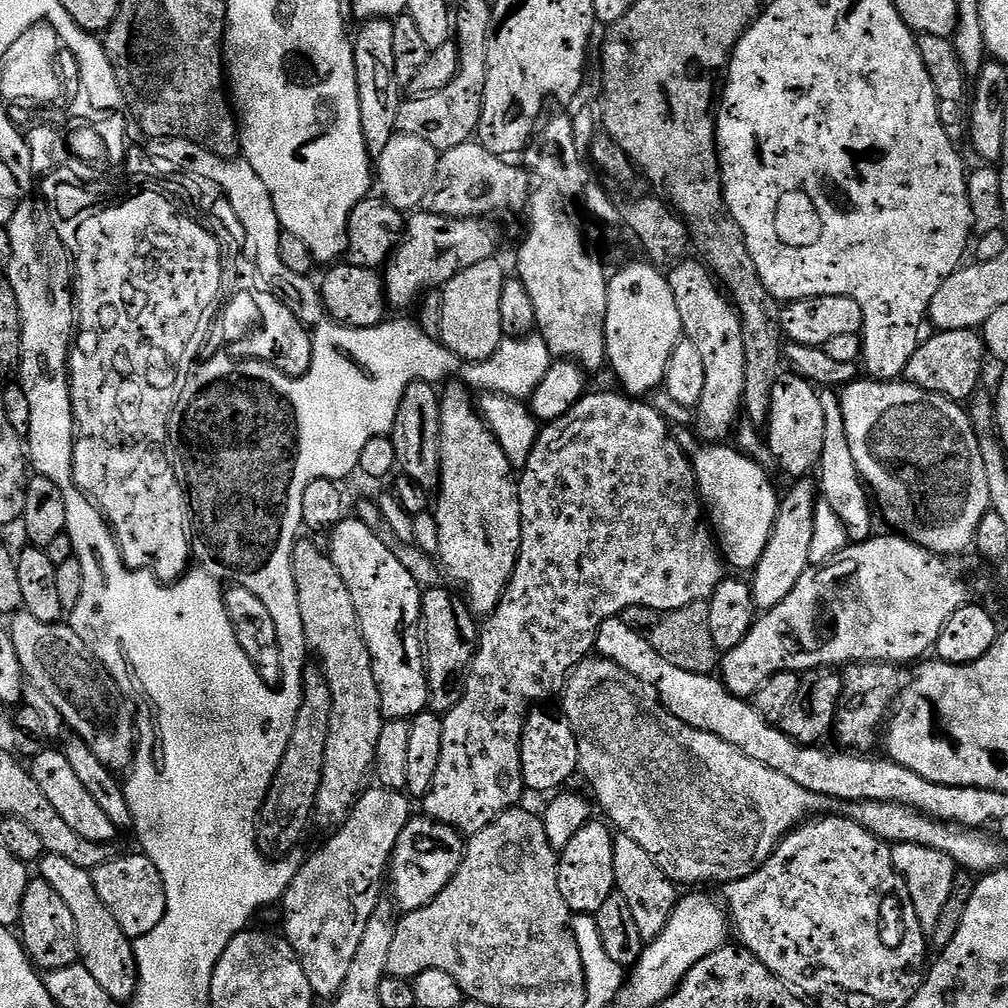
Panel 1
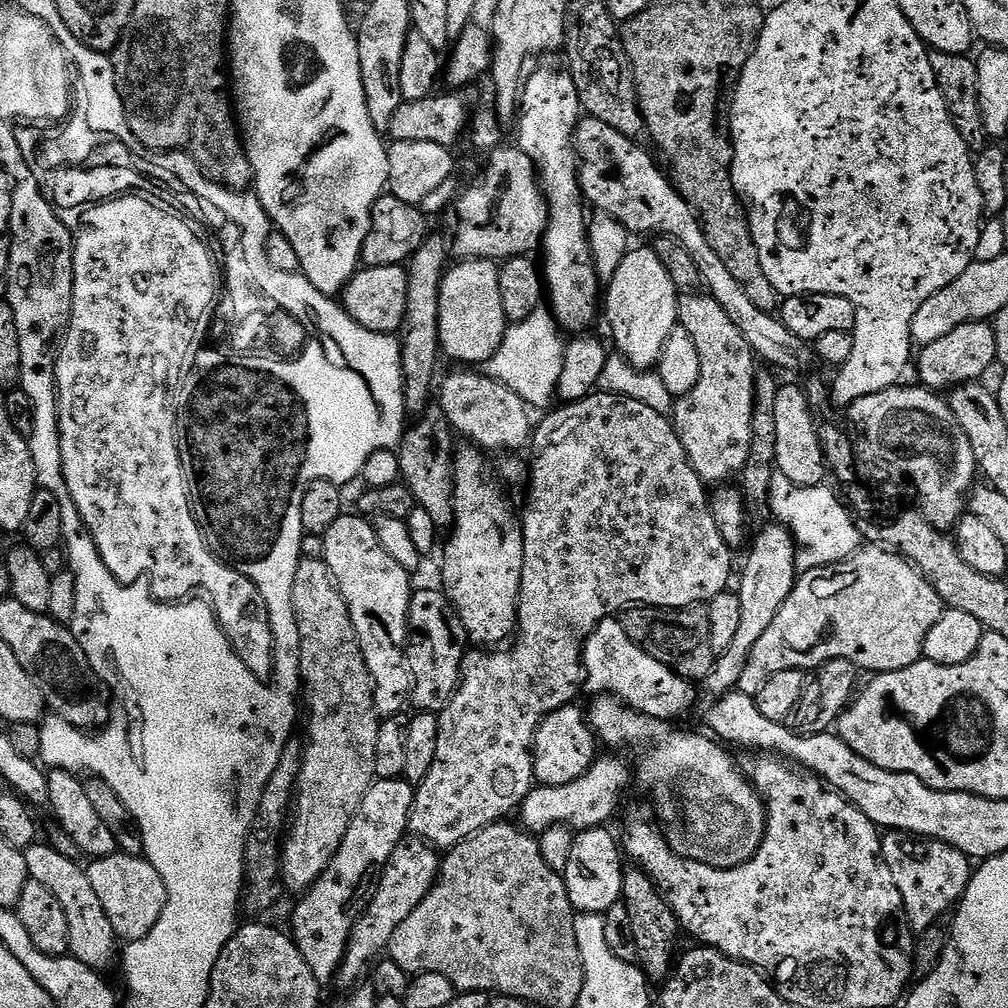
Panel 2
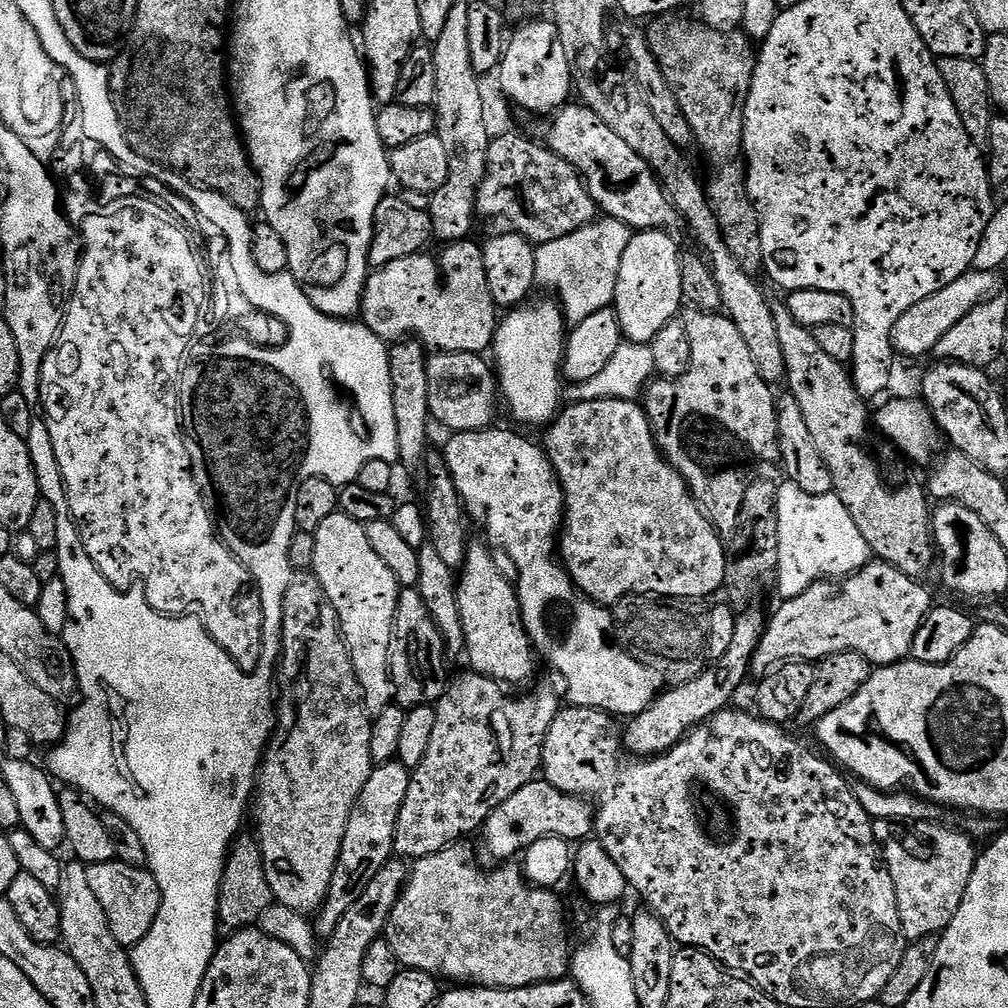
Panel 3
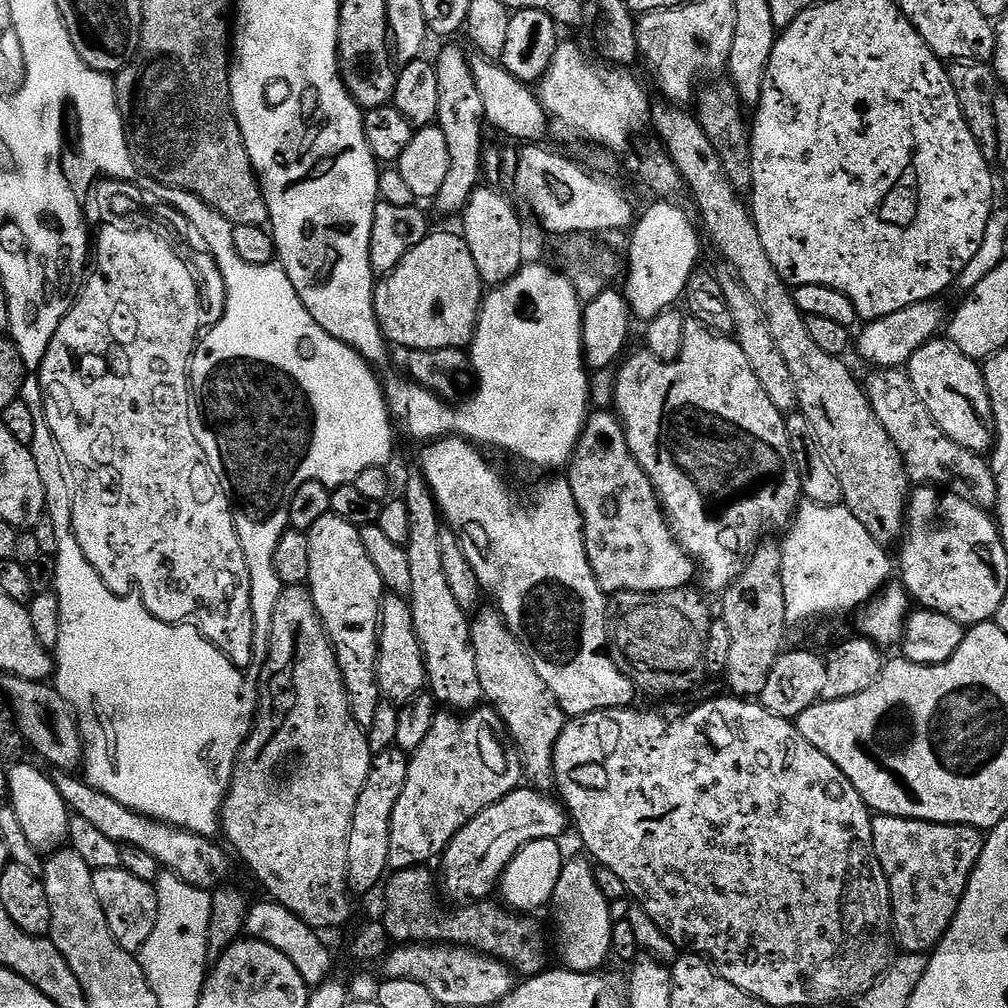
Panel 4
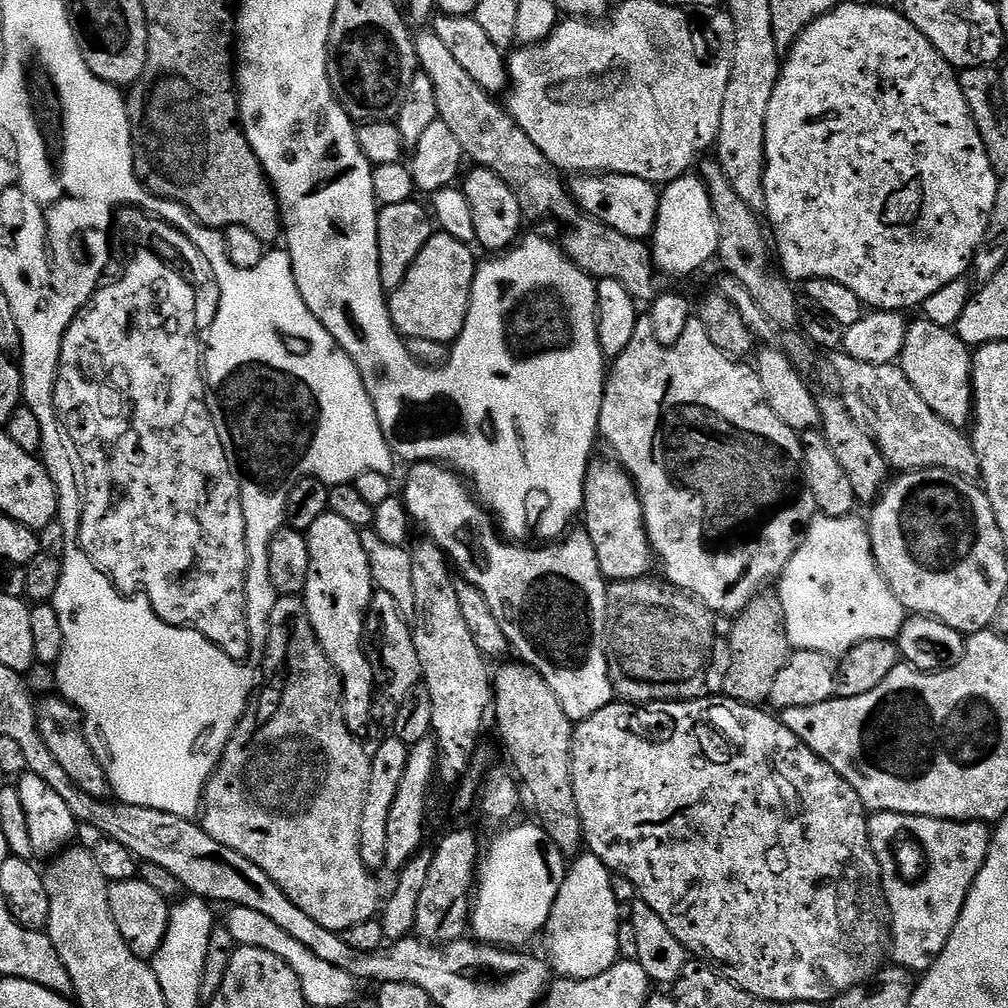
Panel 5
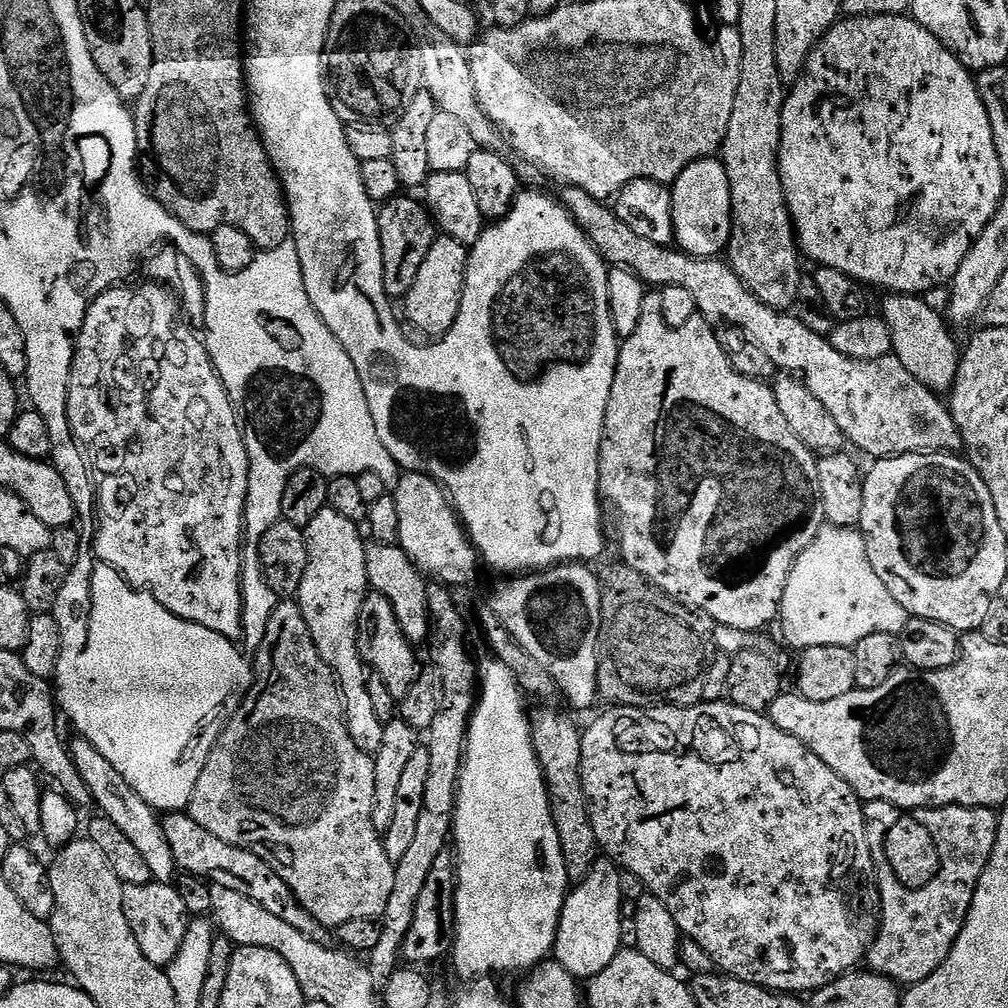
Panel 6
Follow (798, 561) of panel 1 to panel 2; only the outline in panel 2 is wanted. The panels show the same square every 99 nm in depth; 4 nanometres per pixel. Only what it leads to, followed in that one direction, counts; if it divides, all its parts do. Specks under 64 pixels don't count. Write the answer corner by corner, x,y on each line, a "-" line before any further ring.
779,522
771,523
766,525
757,534
756,541
753,542
752,549
748,552
748,561
744,564
744,573
740,576
738,595
742,602
742,615
739,620
734,642
730,642
730,647
717,655
715,666
710,670
710,674
705,676
702,681
702,687
709,692
709,697
719,698
726,695
727,692
733,691
739,685
740,679
742,678
742,670
750,658
750,650
754,650
758,638
762,638
762,634
766,634
766,630
770,627
770,622
774,622
778,610
782,610
782,602
786,602
786,598
790,598
790,594
796,585
798,579
798,571
796,569
796,540
783,524

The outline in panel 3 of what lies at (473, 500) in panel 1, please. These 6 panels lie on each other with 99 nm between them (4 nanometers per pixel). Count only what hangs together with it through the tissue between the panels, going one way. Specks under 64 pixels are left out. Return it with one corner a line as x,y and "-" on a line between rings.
469,543
468,553
464,559
463,568
459,569
456,581
456,593
458,594
458,614
462,614
462,634
464,635
464,652
470,663
471,671
478,672
482,676
488,676
491,680
501,685
524,684
536,672
538,656
532,647
532,640
528,636
526,626
522,622
520,613
520,600
516,597
516,589
513,581
508,580
500,573
496,560
492,557
493,549
487,543

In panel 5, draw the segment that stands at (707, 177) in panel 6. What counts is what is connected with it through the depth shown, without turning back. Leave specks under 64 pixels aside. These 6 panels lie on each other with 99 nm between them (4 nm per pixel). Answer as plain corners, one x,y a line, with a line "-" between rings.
699,175
680,176
660,192
660,209
656,229
650,237
650,247
657,269
665,277
688,276
698,271
707,260
717,259
720,251
718,222
708,187

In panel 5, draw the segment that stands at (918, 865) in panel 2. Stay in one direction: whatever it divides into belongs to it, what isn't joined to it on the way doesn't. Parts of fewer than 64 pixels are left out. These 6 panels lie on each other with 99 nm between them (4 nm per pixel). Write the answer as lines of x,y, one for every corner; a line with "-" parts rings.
878,812
868,817
868,837
870,846
876,855
876,861
881,866
888,866
896,860
892,847
899,836
913,836
918,847
924,851
928,859
928,869
921,880
911,884
900,877
896,868
885,867
880,874
884,883
884,896
888,900
888,915
890,917
890,960
897,968
907,968
913,974
927,972
936,957
942,954
946,942
950,942
950,934
966,906
966,898
978,878
988,856
988,845
992,843
992,832
987,823
978,820
939,820
933,816
907,816
897,812

